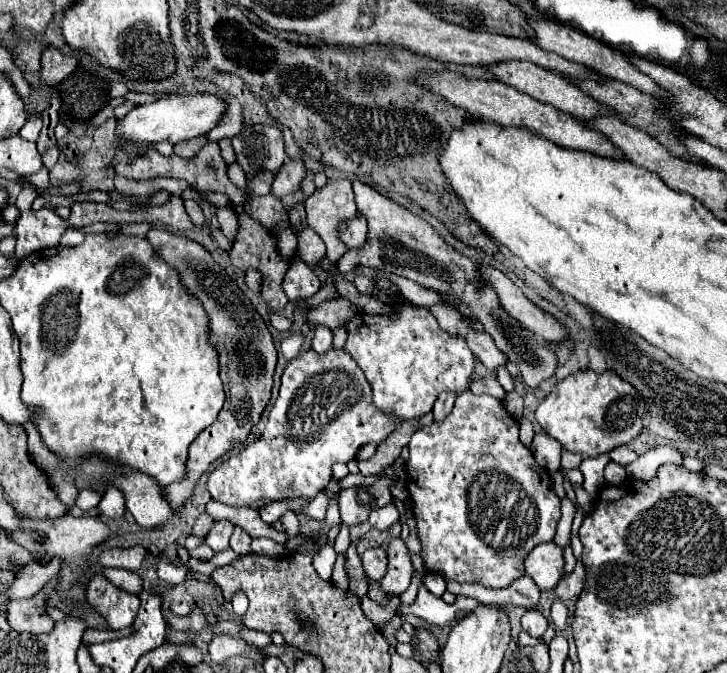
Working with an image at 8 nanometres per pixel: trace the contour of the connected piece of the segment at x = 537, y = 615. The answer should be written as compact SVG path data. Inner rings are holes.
M528 610L522 616L522 630L526 630L530 636L542 636L544 628L548 628L548 620L538 610Z

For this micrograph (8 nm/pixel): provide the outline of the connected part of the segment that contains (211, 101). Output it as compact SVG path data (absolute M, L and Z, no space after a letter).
M194 92L194 94L168 94L152 104L136 106L132 112L128 112L118 122L118 136L128 138L132 142L140 142L142 146L156 144L162 140L168 140L172 144L178 144L182 140L196 138L200 134L208 134L224 116L228 104L214 94Z

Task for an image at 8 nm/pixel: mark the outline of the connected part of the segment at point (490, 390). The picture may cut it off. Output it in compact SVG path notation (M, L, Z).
M498 378L474 380L474 382L470 384L470 392L474 392L474 394L490 394L490 396L494 396L494 398L498 398L498 400L502 400L502 398L506 396L506 392L504 392L504 388L500 386Z

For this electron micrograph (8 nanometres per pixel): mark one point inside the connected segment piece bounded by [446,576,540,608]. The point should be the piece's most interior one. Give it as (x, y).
(523, 592)

